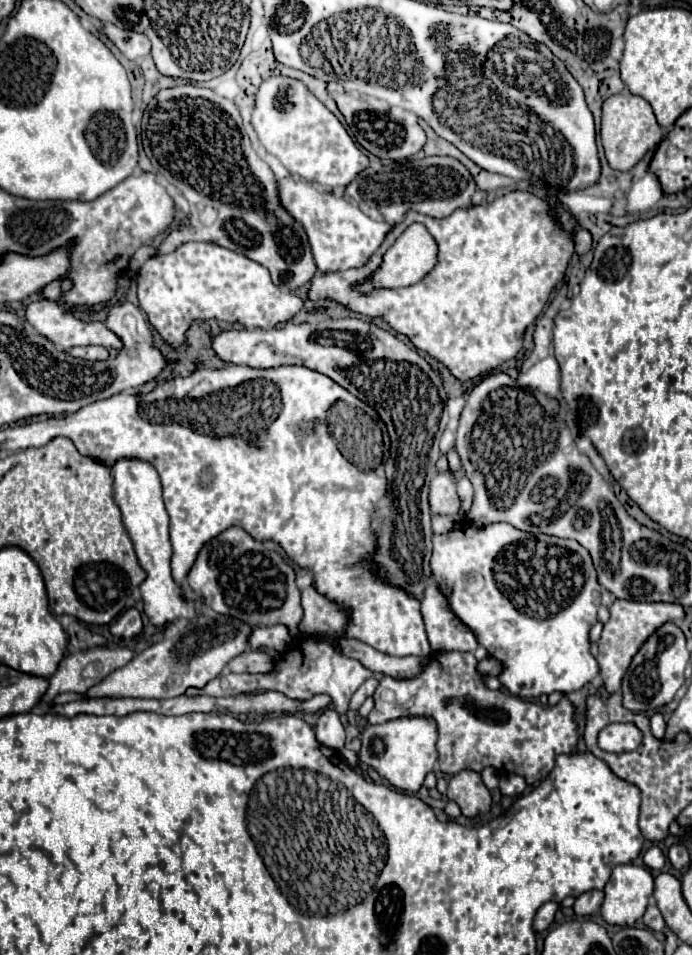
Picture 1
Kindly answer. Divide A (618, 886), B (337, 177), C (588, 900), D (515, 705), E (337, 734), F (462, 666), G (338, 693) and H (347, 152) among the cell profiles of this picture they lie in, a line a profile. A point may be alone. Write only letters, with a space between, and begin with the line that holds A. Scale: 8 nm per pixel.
A
B H
C
D F
E
G

